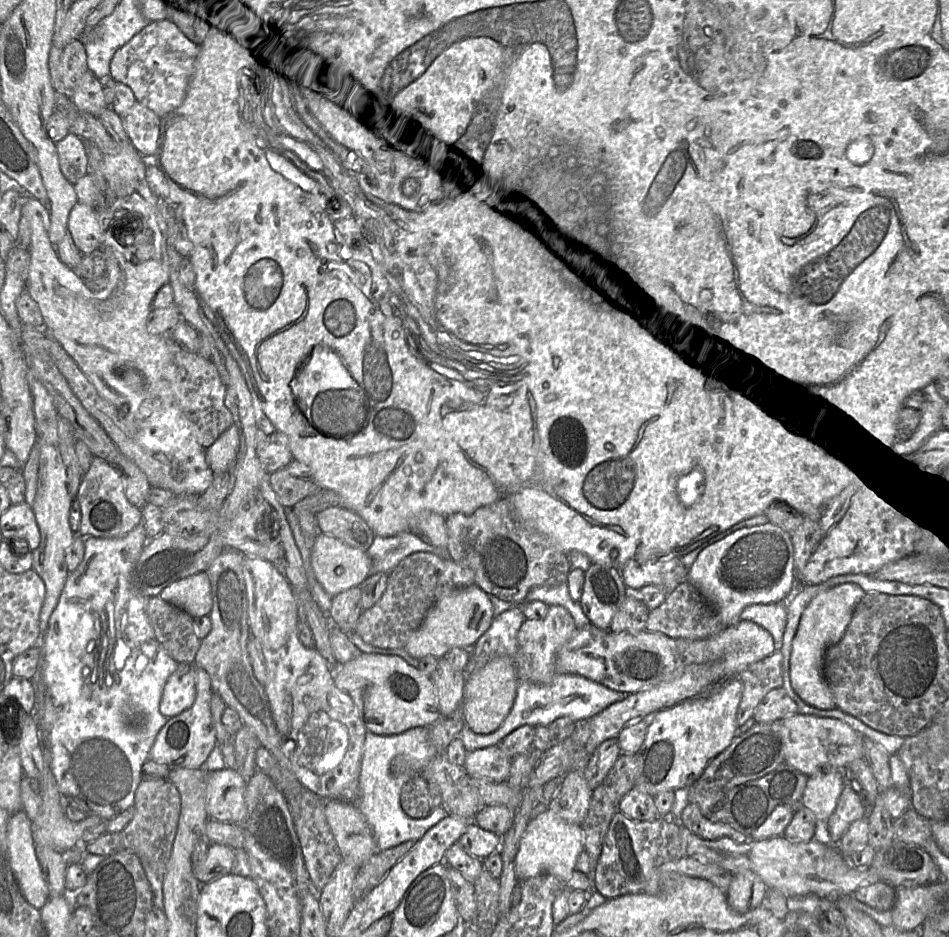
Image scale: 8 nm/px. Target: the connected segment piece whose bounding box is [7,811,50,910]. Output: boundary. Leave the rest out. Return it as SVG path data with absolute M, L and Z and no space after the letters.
M24 811L11 814L7 841L11 868L20 890L40 910L50 898L49 887L36 855L32 821Z

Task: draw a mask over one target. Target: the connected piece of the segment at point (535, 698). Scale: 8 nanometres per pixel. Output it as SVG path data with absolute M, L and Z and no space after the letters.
M557 674L548 684L536 684L522 680L518 684L513 706L497 730L490 734L477 734L466 722L463 722L460 737L466 752L484 749L499 745L508 734L523 725L548 727L560 717L569 717L576 723L589 720L611 704L624 699L626 695L580 675Z

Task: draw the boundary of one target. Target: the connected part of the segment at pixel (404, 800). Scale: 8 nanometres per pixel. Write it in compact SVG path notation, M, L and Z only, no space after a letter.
M422 775L408 780L401 788L400 803L410 818L422 819L428 816L432 805L428 793L428 783Z

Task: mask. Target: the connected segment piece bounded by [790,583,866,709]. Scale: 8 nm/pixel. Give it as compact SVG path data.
M845 583L814 597L804 610L790 659L790 679L794 691L806 703L819 709L836 707L832 691L824 676L824 655L827 648L844 635L853 612L866 592L857 584Z

